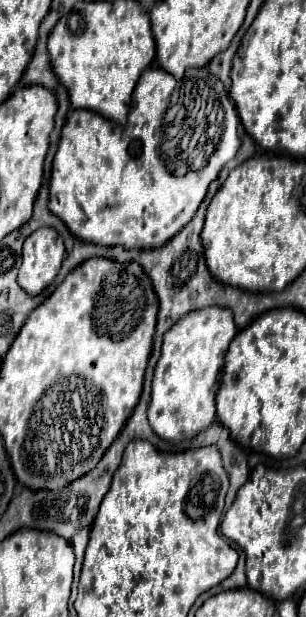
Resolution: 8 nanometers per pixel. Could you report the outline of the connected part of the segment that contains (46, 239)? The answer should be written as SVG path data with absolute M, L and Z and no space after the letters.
M38 228L24 242L18 284L30 296L40 294L58 274L64 260L64 242L54 228Z

